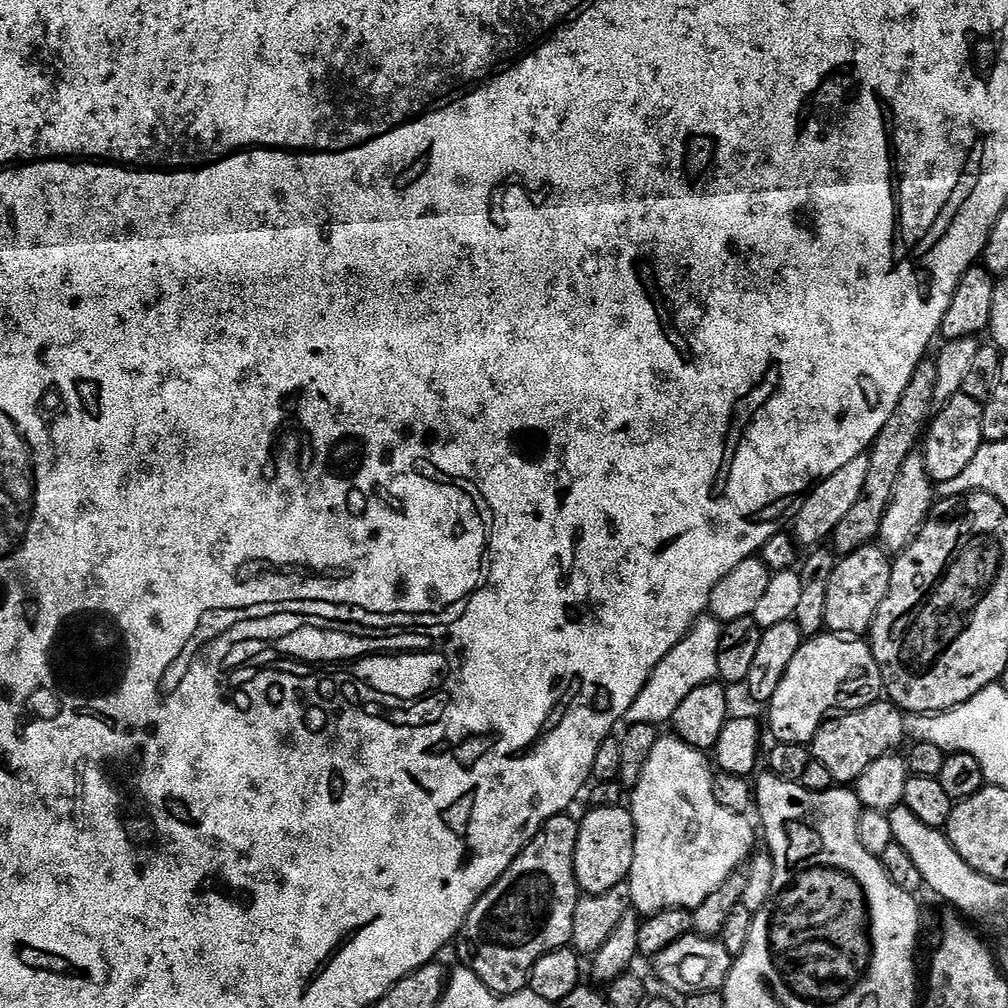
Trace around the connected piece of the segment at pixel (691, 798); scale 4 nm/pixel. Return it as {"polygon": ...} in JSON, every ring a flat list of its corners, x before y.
{"polygon":[[675,734,667,735,657,739,635,788,630,792,636,841,634,866,626,882,630,886,633,909,644,916,671,908,691,910,702,906,702,902,706,902,706,898,710,898,710,894,714,894,714,890,718,890,718,886,722,886,722,882,726,882,726,878,753,855,756,840,758,844,757,829,754,824,752,829,748,816,739,816,737,812,726,810,726,806,718,806,718,798,714,798,712,789,714,768,709,757,707,760,701,749,682,742]]}

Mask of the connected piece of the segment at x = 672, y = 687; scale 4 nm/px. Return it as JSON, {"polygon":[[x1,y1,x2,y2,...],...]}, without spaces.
{"polygon":[[710,614,699,616,692,629,684,635,682,642,658,662,654,674,642,686,642,694,634,698,630,710,626,710,623,723,629,724,654,724,667,725,671,721,674,710,682,706,682,701,694,694,698,686,713,683,718,677,718,642,722,638,721,621,715,620]]}

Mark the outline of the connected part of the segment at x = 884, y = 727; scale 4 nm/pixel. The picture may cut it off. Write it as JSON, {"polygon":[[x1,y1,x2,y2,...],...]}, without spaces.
{"polygon":[[881,698,865,708,836,714,825,720,814,734,810,751,813,760,822,762,822,766,830,770,837,785,848,786,860,777,870,762,893,755,903,740,906,740,905,713,895,704]]}

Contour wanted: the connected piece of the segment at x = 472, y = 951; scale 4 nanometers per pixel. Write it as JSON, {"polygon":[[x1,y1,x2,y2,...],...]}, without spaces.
{"polygon":[[561,814,550,818,540,827,540,833,520,851,520,857,502,874,502,878,498,878,498,882,494,882,494,886,490,886,490,890,486,890,486,894,482,894,482,898,475,904,470,910,470,914,464,919,462,930,454,941,454,949,456,948,457,954,460,955,459,963,465,968,474,970,474,974,478,974,478,978,484,985,498,996,513,996,516,992,525,991,525,989,528,988,528,976,532,972,534,962,538,962,538,958,542,958,542,954,571,945,572,927,574,926,574,906,578,906,582,895,580,886,576,883,576,875,574,874,574,850,578,842,579,829,580,826,577,817,572,817,572,814]]}

